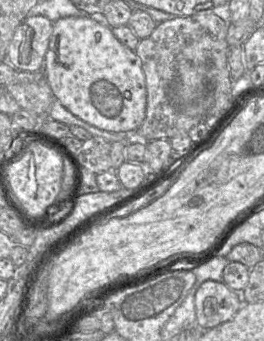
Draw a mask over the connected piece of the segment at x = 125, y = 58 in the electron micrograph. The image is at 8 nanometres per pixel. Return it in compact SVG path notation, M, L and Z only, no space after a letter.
M91 16L64 17L53 23L43 73L56 100L73 115L101 130L136 131L146 117L147 89L139 57L114 36L111 27Z

